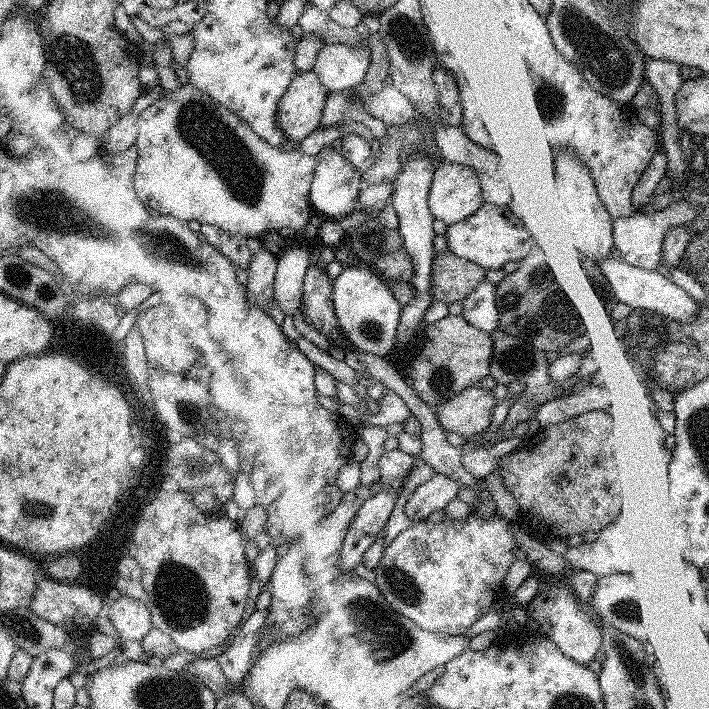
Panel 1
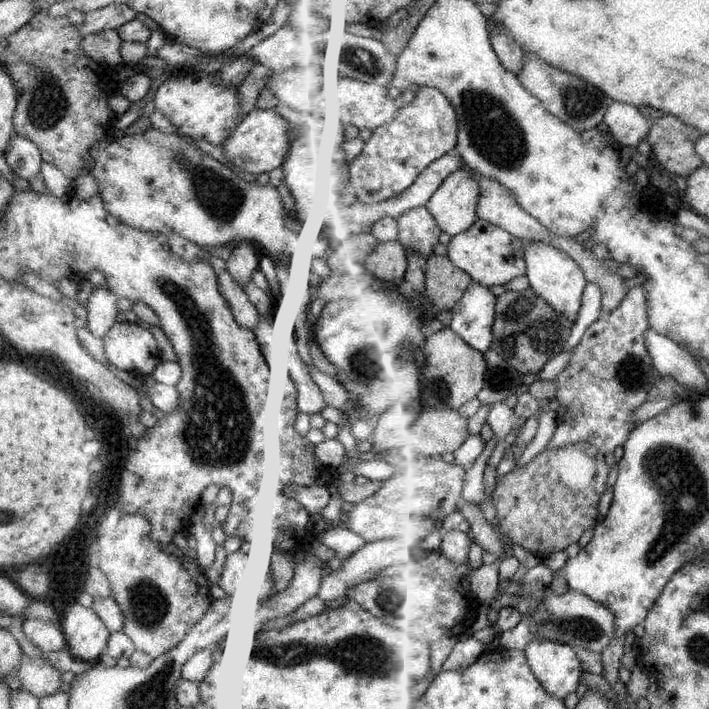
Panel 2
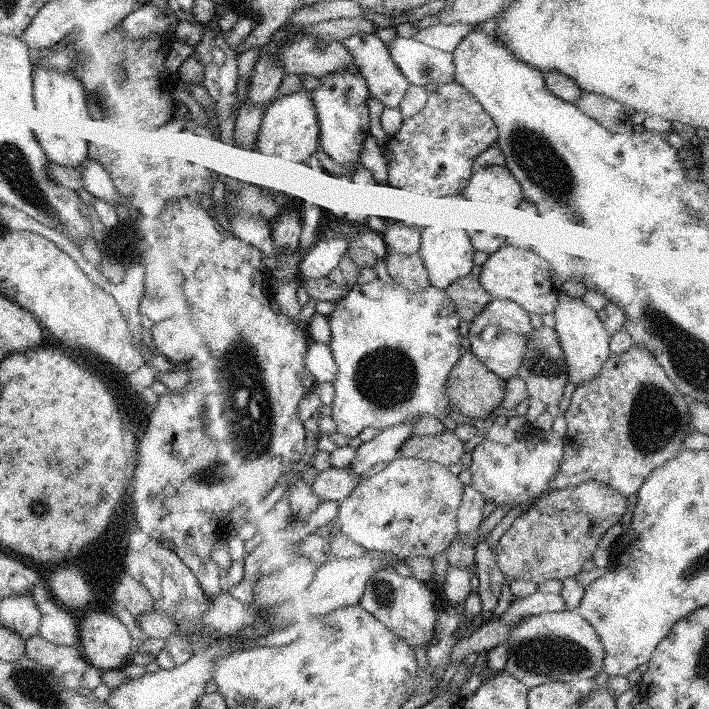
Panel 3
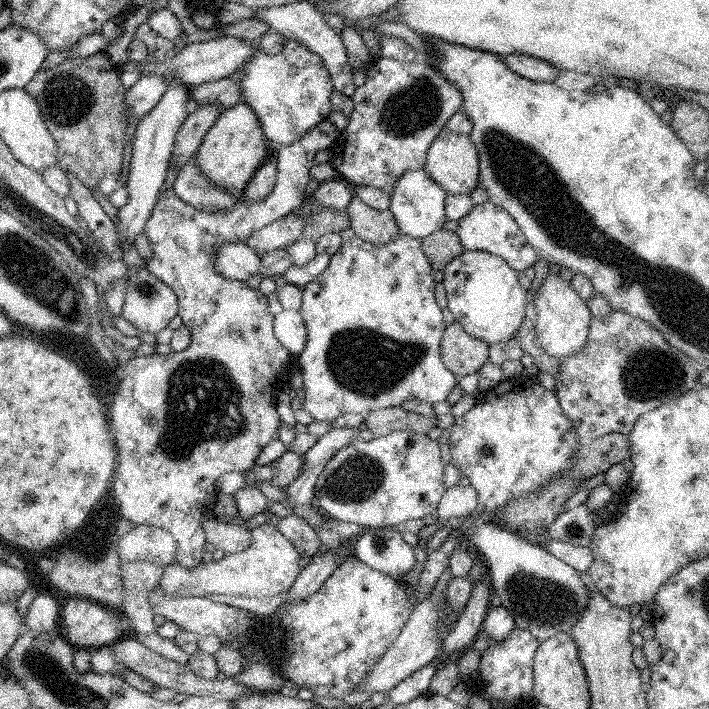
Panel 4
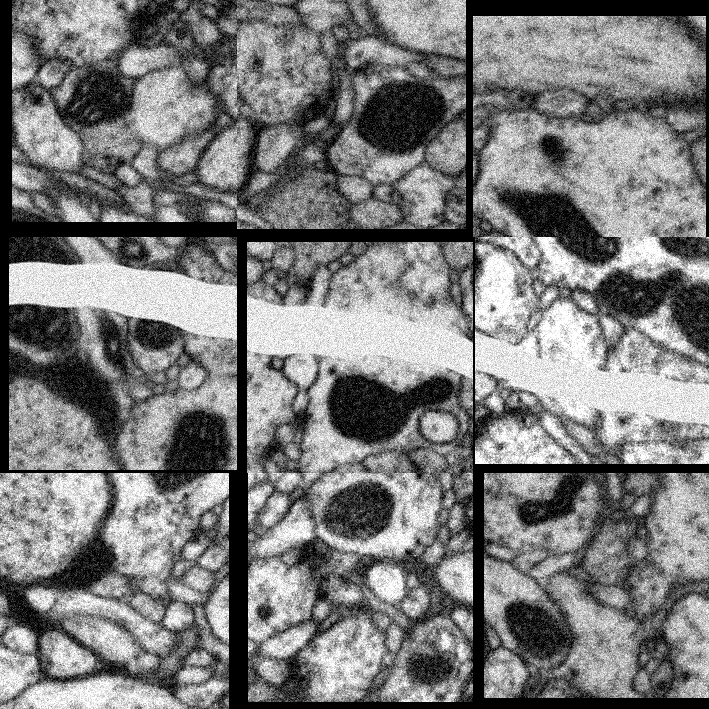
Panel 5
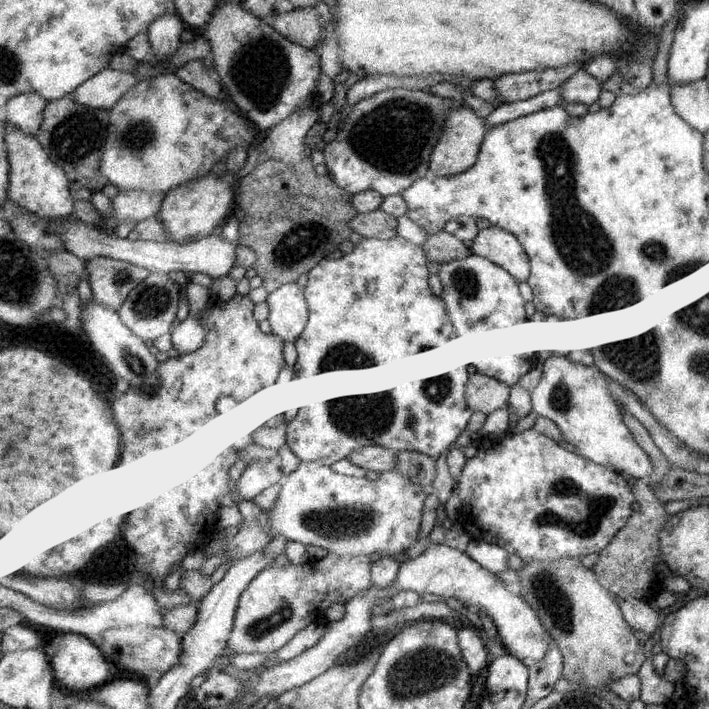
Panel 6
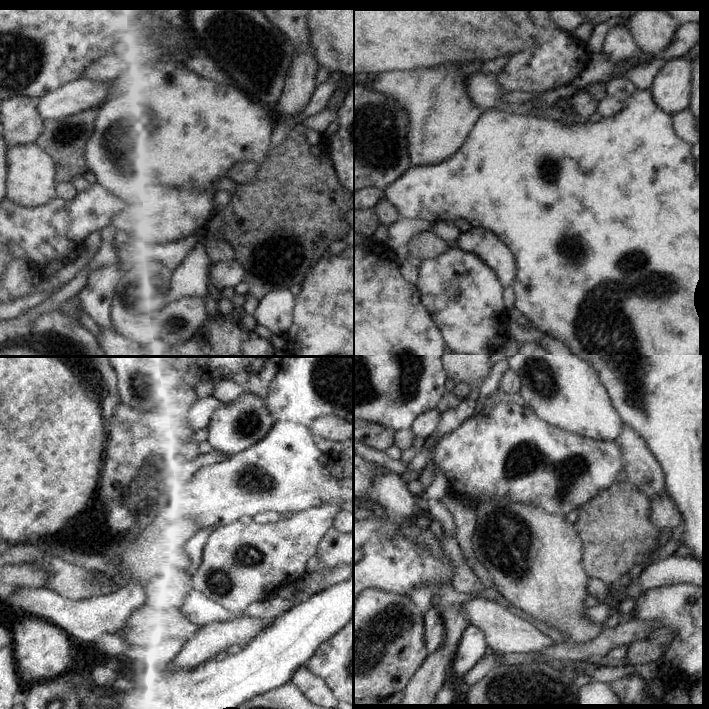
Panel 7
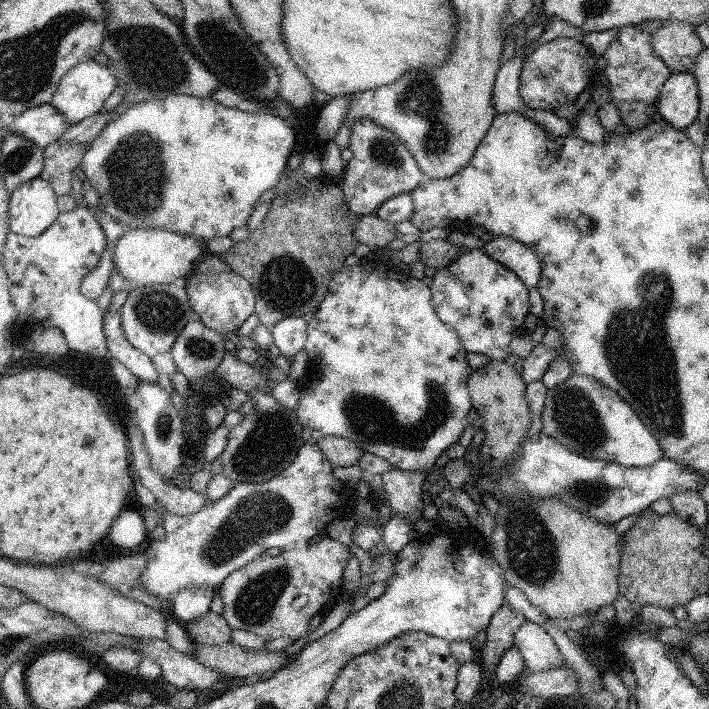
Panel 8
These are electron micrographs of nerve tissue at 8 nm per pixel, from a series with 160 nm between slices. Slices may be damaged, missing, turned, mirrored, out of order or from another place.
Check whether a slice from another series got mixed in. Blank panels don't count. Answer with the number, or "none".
none

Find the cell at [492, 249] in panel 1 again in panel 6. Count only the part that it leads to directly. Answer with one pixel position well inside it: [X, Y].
[496, 245]

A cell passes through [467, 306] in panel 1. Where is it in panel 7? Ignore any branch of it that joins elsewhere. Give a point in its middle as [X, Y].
[463, 296]

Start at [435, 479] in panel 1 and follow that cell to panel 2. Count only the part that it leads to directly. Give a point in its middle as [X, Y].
[359, 569]

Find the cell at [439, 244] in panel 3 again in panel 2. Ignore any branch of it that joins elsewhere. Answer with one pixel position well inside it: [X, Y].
[418, 232]

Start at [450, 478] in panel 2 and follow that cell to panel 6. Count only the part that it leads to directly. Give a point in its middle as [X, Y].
[316, 504]

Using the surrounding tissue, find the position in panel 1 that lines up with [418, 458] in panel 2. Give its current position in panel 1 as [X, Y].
[436, 441]

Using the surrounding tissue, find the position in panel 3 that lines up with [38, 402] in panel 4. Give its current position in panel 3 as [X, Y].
[64, 417]

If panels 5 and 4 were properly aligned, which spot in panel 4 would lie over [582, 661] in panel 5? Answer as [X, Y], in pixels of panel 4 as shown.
[581, 627]

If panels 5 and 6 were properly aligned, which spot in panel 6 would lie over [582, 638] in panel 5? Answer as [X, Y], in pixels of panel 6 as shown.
[579, 642]

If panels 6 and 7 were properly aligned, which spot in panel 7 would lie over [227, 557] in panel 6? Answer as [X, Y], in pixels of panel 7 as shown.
[193, 512]

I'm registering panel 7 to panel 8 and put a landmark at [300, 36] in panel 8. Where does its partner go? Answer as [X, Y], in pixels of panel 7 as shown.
[299, 17]

